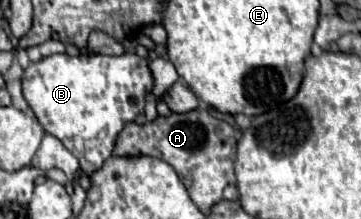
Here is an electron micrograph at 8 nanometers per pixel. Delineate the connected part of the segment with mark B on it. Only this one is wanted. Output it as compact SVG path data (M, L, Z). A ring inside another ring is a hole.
M129 52L121 56L51 54L39 62L31 62L23 72L23 96L27 104L43 130L59 138L79 160L79 184L83 190L91 188L93 172L111 156L113 140L117 140L121 128L139 114L145 114L145 96L153 90L153 84L149 58Z

